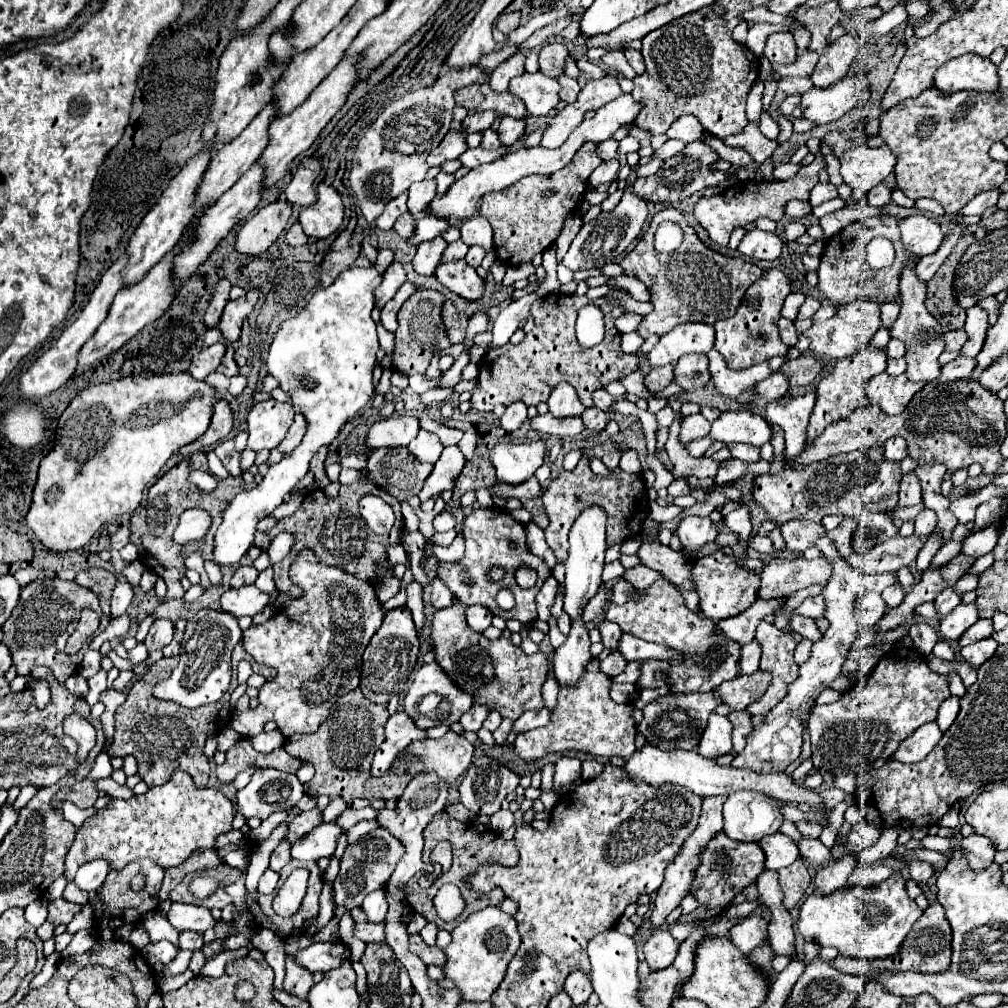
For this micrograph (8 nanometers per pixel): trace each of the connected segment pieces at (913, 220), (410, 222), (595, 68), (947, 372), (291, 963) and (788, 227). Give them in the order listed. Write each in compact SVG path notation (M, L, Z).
M913 214L903 218L899 230L905 248L917 256L933 254L939 248L939 242L943 242L945 238L941 226L923 214Z
M405 212L403 216L399 216L399 218L397 218L397 222L395 222L393 230L397 230L397 234L399 234L401 238L409 238L409 236L411 236L411 230L413 230L413 226L415 226L415 220L413 220L413 216L411 216L409 212Z
M578 60L577 66L580 70L577 82L579 82L581 86L585 86L585 84L587 84L587 82L590 80L600 79L606 75L605 72L596 63L589 60Z
M955 358L953 362L941 366L941 374L937 382L951 382L951 380L963 380L971 378L975 368L975 358Z
M287 956L285 960L287 974L285 974L285 992L295 994L299 998L305 998L307 992L311 990L313 982L313 972L309 972L305 966L301 966L295 958Z
M791 220L791 222L785 224L785 238L787 238L789 242L791 242L791 240L797 240L803 232L805 232L805 226L799 224L799 222L795 222L795 220Z

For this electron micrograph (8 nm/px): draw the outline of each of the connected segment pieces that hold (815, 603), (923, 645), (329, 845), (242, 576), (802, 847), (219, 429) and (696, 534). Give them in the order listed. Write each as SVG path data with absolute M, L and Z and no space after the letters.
M821 596L815 598L807 598L797 610L795 614L805 614L809 618L823 618L825 616L825 600Z
M913 624L909 636L913 638L913 648L919 650L923 656L929 656L933 652L933 646L937 644L937 633L927 624Z
M335 822L331 824L319 824L315 830L311 830L307 836L297 840L291 846L291 856L297 860L313 860L319 858L331 858L337 848L337 838L343 834L343 828Z
M243 564L235 570L233 578L231 578L231 588L241 588L245 584L255 584L259 576L259 570L253 564Z
M803 838L799 842L799 852L801 856L805 856L811 864L815 866L825 866L829 862L833 862L833 854L831 848L823 846L819 840L811 840L811 838Z
M225 400L215 402L213 406L213 416L211 416L211 424L207 428L207 432L203 434L203 438L197 438L195 442L183 446L179 450L179 456L191 456L193 452L207 452L211 446L215 446L217 442L221 442L233 428L233 414L231 408Z
M685 516L677 526L677 536L685 550L697 552L703 544L717 538L717 528L711 518L705 516Z

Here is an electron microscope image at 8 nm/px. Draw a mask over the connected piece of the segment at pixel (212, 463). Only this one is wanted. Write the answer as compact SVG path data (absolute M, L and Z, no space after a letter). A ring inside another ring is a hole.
M209 450L209 452L207 452L207 458L209 458L209 472L211 472L213 476L217 476L217 478L225 478L225 476L229 476L227 468L225 468L225 466L223 466L223 462L215 456L215 452L213 452L213 450Z

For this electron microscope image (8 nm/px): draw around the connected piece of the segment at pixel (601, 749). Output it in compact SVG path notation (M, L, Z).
M587 672L577 690L561 688L559 702L551 714L551 722L545 728L523 732L515 738L515 754L525 762L535 762L551 752L579 750L601 758L631 756L635 752L635 728L633 728L633 704L617 704L609 696L611 680L603 672Z

